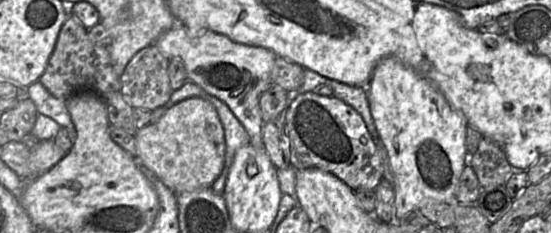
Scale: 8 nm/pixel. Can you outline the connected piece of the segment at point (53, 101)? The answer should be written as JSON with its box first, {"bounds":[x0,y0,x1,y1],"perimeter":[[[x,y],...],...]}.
{"bounds":[26,81,77,143],"perimeter":[[[39,81],[26,88],[26,96],[34,102],[39,114],[52,118],[61,127],[66,128],[74,143],[77,132],[67,109],[66,100],[53,96]]]}

